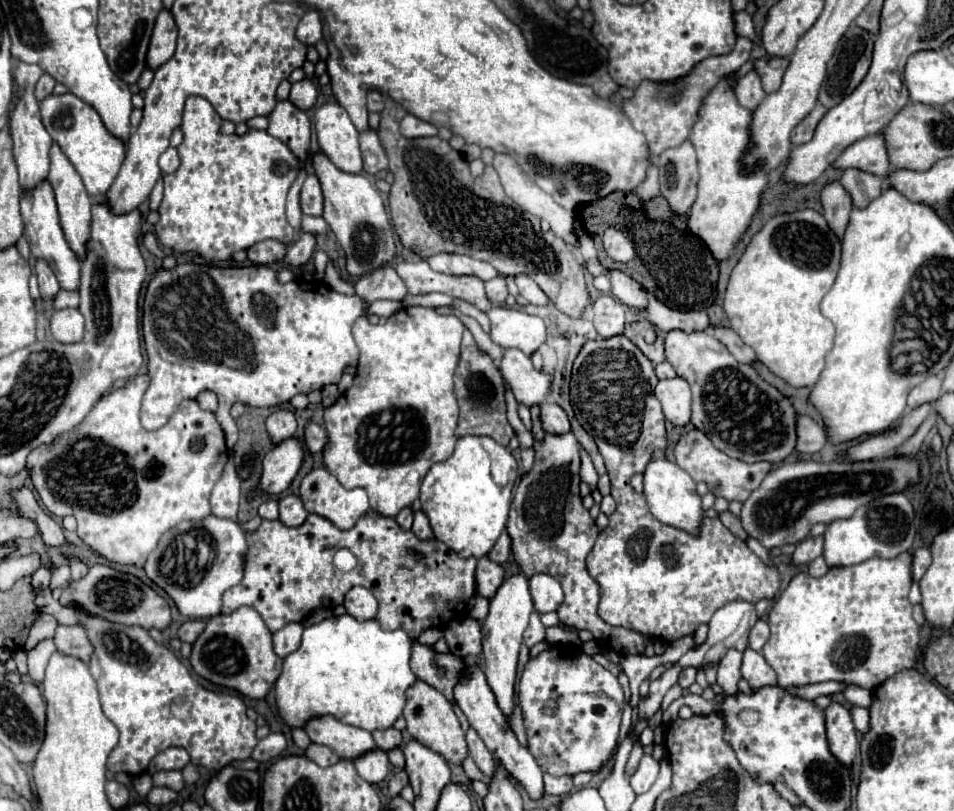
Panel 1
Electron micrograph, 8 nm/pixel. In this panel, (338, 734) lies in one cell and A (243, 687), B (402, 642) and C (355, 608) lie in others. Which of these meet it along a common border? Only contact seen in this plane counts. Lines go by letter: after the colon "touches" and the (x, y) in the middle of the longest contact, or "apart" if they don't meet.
A: apart
B: touches (339, 721)
C: apart

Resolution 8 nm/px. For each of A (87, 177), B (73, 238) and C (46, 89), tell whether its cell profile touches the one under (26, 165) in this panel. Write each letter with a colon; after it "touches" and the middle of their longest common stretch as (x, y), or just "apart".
A: touches (43, 123)
B: touches (50, 161)
C: touches (35, 86)

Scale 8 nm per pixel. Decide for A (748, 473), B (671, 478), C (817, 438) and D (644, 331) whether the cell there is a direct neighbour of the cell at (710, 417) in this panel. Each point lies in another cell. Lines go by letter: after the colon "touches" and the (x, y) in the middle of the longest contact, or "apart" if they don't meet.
A: touches (727, 453)
B: apart
C: touches (796, 434)
D: touches (663, 347)

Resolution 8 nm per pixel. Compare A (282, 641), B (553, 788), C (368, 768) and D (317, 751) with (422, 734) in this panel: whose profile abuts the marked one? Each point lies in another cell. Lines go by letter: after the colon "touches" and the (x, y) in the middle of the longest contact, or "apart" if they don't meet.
A: apart
B: apart
C: apart
D: apart

